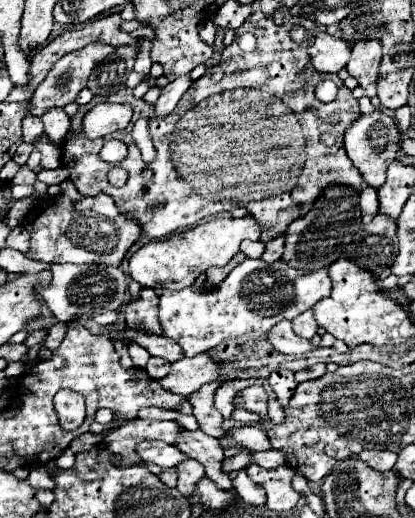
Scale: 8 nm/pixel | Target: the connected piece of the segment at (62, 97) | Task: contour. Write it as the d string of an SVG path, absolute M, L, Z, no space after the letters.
M91 43L87 45L85 49L79 49L79 51L71 51L67 55L63 55L55 65L53 69L49 71L49 75L39 83L39 87L35 89L35 95L31 99L31 105L29 105L29 113L35 115L35 117L41 117L45 111L53 109L53 107L65 107L69 103L73 103L79 95L79 91L85 87L91 71L95 65L99 65L113 49L105 43Z

